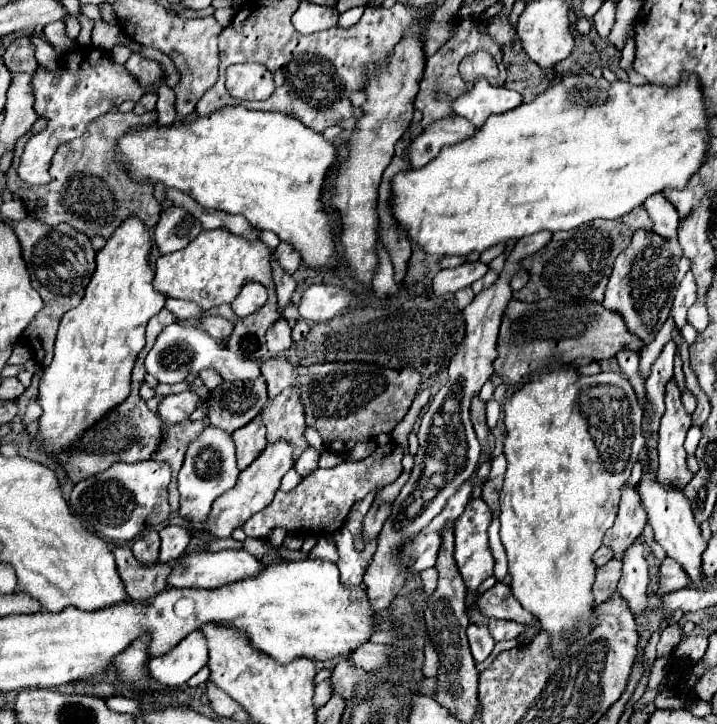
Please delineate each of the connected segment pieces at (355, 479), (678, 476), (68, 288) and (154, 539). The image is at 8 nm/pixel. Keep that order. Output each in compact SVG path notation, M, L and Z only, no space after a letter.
M388 443L384 447L378 447L370 457L362 461L344 461L332 469L316 469L312 475L304 477L304 481L294 487L292 491L276 491L274 501L262 511L250 517L250 521L244 523L246 537L254 539L268 539L272 529L284 527L288 531L300 531L300 533L318 533L330 535L340 529L340 525L346 521L346 515L350 507L366 497L372 489L382 489L384 485L398 479L402 473L402 447Z
M672 379L666 385L666 413L660 421L660 441L658 441L658 483L664 487L684 489L694 473L686 465L684 439L692 425L692 417L684 411L680 403L680 389Z
M26 217L20 223L14 223L14 233L22 245L22 257L26 261L32 287L40 293L44 301L44 309L34 317L34 323L28 327L28 331L24 331L24 335L36 355L36 361L46 367L52 361L60 319L66 311L74 309L82 301L84 289L92 279L90 269L96 271L96 251L92 249L90 239L70 225L48 227L32 217Z
M150 529L146 533L142 533L142 537L138 537L132 545L132 551L136 555L136 559L140 563L156 563L158 561L158 551L160 551L160 535L158 531Z

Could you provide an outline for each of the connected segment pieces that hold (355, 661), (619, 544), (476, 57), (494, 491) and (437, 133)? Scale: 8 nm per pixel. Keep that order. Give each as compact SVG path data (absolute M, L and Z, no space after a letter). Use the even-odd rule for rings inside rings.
M368 641L350 655L350 663L352 663L352 667L358 667L364 671L374 671L374 669L380 669L390 657L392 657L392 647L374 645Z
M624 485L616 523L604 533L604 541L602 541L612 551L614 557L622 555L630 547L634 537L638 537L642 533L646 517L648 515L644 511L644 505L642 505L642 499L640 499L638 491L628 489Z
M477 51L472 55L466 56L462 61L459 66L459 72L465 82L472 82L482 77L497 77L499 74L494 58L485 51Z
M490 477L490 479L484 481L484 485L482 485L482 499L486 501L486 505L488 505L494 513L500 511L500 507L498 507L500 489L502 489L502 477Z
M458 115L444 117L440 121L434 121L418 137L412 139L412 143L408 145L406 159L416 169L424 167L440 153L440 149L444 145L454 145L454 143L462 141L464 137L470 137L472 133L474 133L474 127L470 125L470 121L466 121Z

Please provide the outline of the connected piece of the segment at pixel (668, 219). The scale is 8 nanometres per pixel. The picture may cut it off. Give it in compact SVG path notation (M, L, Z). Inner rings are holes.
M656 193L652 197L648 197L644 201L644 207L654 223L654 231L666 239L676 239L676 229L678 229L678 223L680 223L680 217L678 217L678 211L676 207L666 199L662 197L662 193Z

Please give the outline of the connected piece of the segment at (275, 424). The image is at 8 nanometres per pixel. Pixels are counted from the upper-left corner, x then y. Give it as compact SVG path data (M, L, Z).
M284 389L280 395L270 399L262 409L262 421L268 429L268 443L272 445L280 439L288 441L294 447L294 461L308 449L308 441L304 437L304 409L294 389Z

